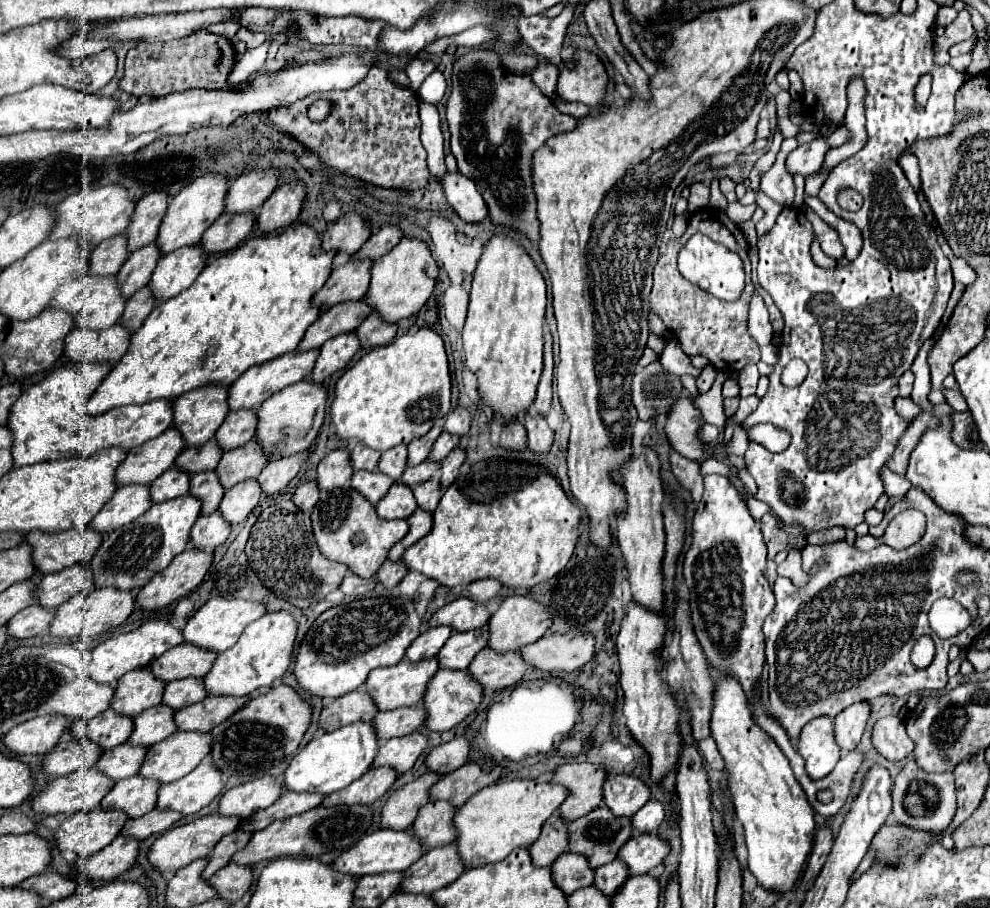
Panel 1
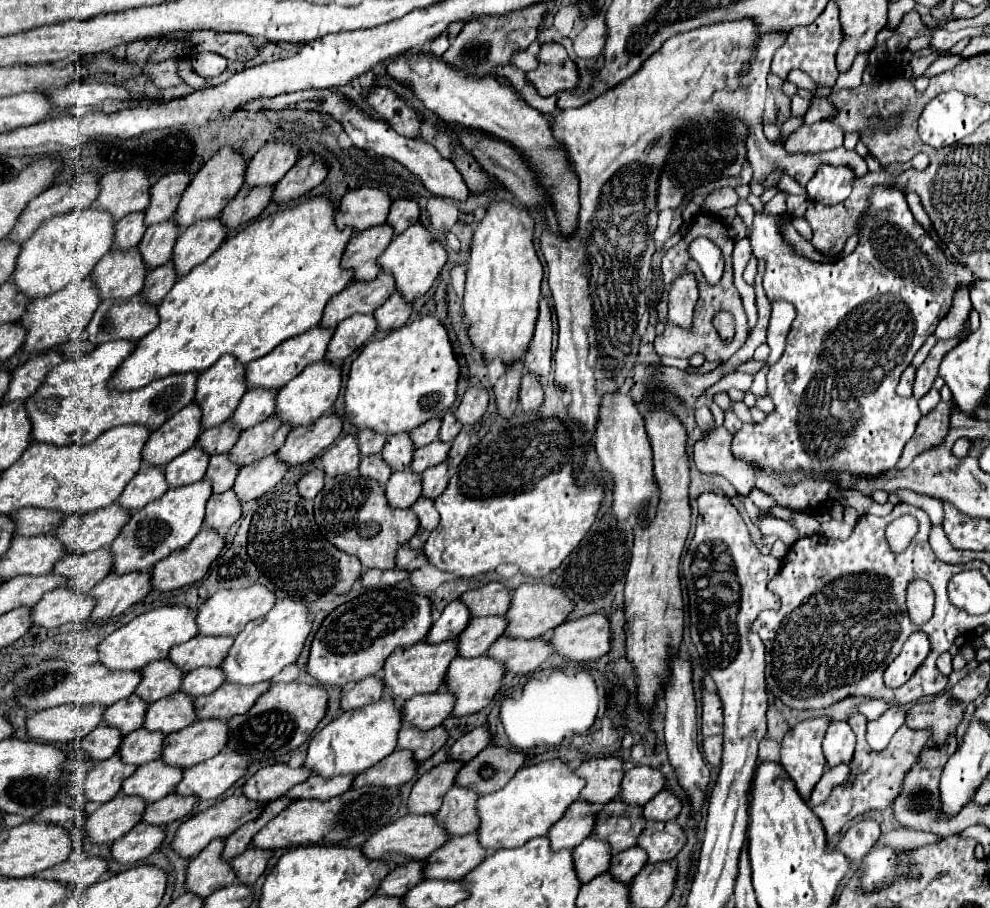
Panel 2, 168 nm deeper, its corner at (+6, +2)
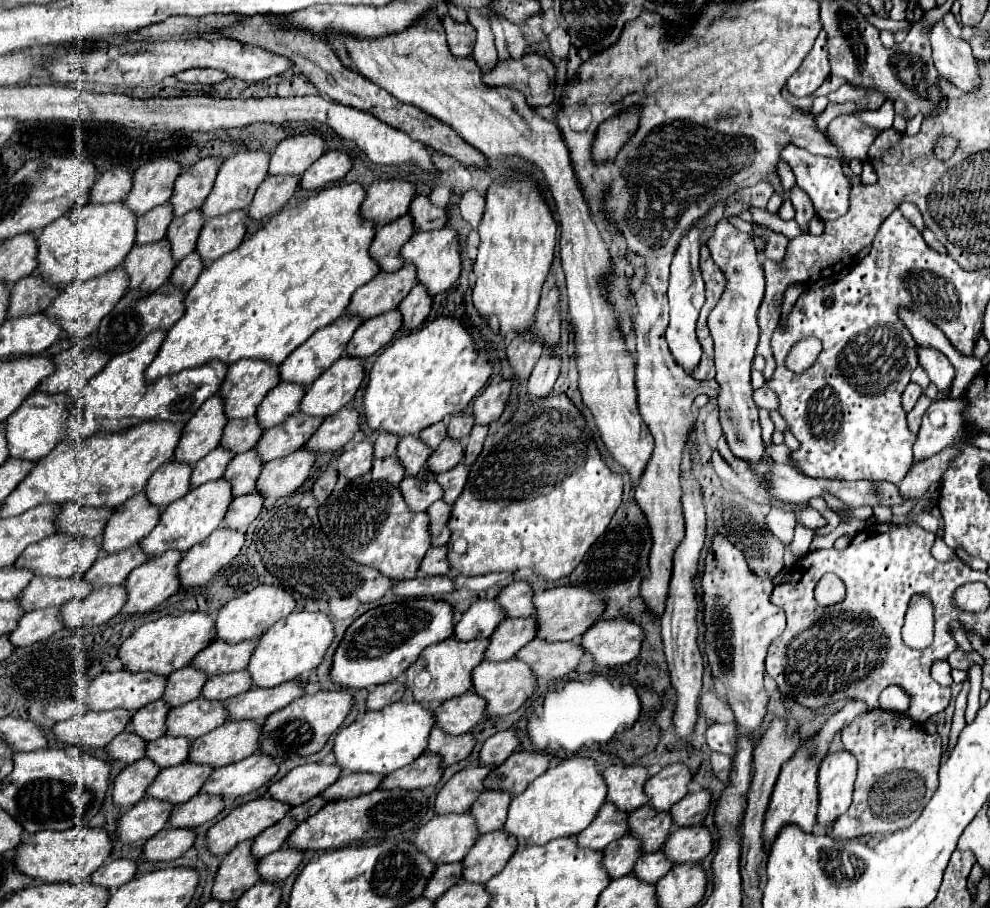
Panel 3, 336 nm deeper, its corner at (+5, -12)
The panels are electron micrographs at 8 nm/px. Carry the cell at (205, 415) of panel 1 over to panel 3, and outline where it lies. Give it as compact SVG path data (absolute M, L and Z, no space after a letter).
M240 359L240 363L232 363L218 389L224 403L224 415L228 419L252 417L264 395L274 389L278 381L278 367L264 361Z

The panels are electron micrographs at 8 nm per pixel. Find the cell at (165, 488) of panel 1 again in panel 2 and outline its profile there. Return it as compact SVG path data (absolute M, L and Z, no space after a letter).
M195 445L183 455L175 457L171 463L167 463L165 475L167 475L169 487L183 487L183 485L201 481L207 471L209 457L211 457L209 453L205 453L199 445Z

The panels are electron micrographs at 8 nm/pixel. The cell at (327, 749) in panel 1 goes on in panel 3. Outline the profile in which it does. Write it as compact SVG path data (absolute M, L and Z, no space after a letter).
M392 703L380 711L368 711L360 721L340 729L334 739L334 763L344 773L378 773L390 775L392 771L412 763L424 753L430 729L434 727L432 711L420 703Z

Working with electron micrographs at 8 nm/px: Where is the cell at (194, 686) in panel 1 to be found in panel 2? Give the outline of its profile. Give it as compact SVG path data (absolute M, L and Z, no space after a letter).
M199 667L185 675L181 691L189 693L191 697L201 697L219 689L223 681L225 681L225 673L221 667Z

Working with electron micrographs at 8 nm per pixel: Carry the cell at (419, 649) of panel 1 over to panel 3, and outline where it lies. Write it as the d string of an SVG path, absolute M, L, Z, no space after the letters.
M476 601L456 623L454 639L456 641L488 639L502 619L504 613L496 601Z

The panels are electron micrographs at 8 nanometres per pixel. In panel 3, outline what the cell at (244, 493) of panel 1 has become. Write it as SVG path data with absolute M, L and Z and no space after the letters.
M298 449L288 457L264 463L256 481L256 491L260 491L264 499L280 499L292 495L308 479L314 461L314 453Z

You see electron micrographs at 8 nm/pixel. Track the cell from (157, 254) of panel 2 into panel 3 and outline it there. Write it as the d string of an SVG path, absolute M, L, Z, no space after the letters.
M194 209L188 215L182 215L170 223L170 227L166 231L166 239L170 243L170 253L176 263L194 251L198 233L204 223L206 223L206 219L202 217L200 209Z

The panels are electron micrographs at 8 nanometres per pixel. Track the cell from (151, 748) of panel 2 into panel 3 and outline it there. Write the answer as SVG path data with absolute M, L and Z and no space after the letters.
M160 737L156 741L146 743L146 757L152 759L160 769L172 767L186 761L188 755L188 739L184 737Z

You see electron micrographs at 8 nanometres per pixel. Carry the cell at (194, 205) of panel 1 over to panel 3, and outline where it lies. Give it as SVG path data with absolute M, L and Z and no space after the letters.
M244 151L244 153L236 153L234 157L226 159L222 163L222 167L218 169L218 175L216 175L216 181L214 181L210 195L206 197L206 201L200 207L202 215L206 219L212 219L212 217L228 215L232 211L246 209L254 197L256 187L266 179L268 159L270 159L270 155L266 151Z

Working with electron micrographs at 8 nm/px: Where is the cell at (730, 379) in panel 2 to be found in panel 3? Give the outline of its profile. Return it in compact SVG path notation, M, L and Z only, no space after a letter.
M766 385L760 389L753 390L753 400L758 408L763 408L768 411L779 409L779 401L776 394Z

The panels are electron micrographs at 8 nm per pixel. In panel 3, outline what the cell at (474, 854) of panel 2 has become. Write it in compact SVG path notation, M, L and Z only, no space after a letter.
M492 831L482 835L462 861L462 881L486 883L496 873L504 869L512 853L516 851L516 841L504 831Z

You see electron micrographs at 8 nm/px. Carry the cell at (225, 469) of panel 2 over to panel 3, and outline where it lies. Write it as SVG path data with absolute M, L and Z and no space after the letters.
M254 449L246 451L242 455L236 455L232 459L232 463L228 463L228 467L222 475L232 485L232 497L252 493L256 477L260 475L260 469L262 469L262 463L256 459Z

